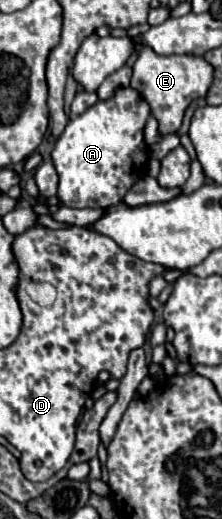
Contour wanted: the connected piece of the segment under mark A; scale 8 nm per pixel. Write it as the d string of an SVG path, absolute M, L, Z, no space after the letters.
M119 87L119 89L115 89L113 97L105 99L105 101L97 101L85 113L73 117L67 123L65 131L61 133L61 137L57 139L57 143L51 151L53 165L59 173L57 197L65 207L105 209L105 207L109 207L109 203L119 203L125 197L129 187L141 177L141 173L147 167L147 145L143 141L143 129L145 129L149 115L151 115L151 109L139 91L135 91L131 87Z

